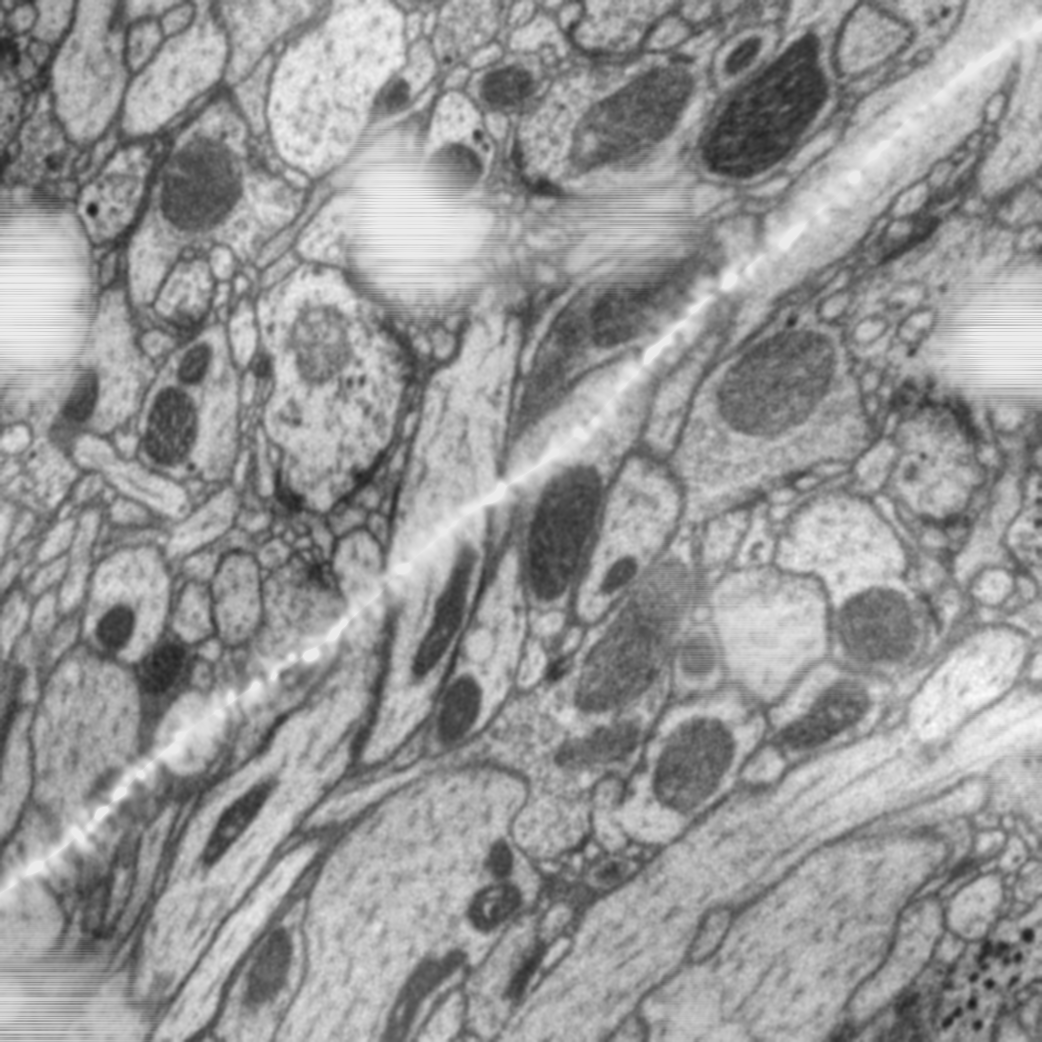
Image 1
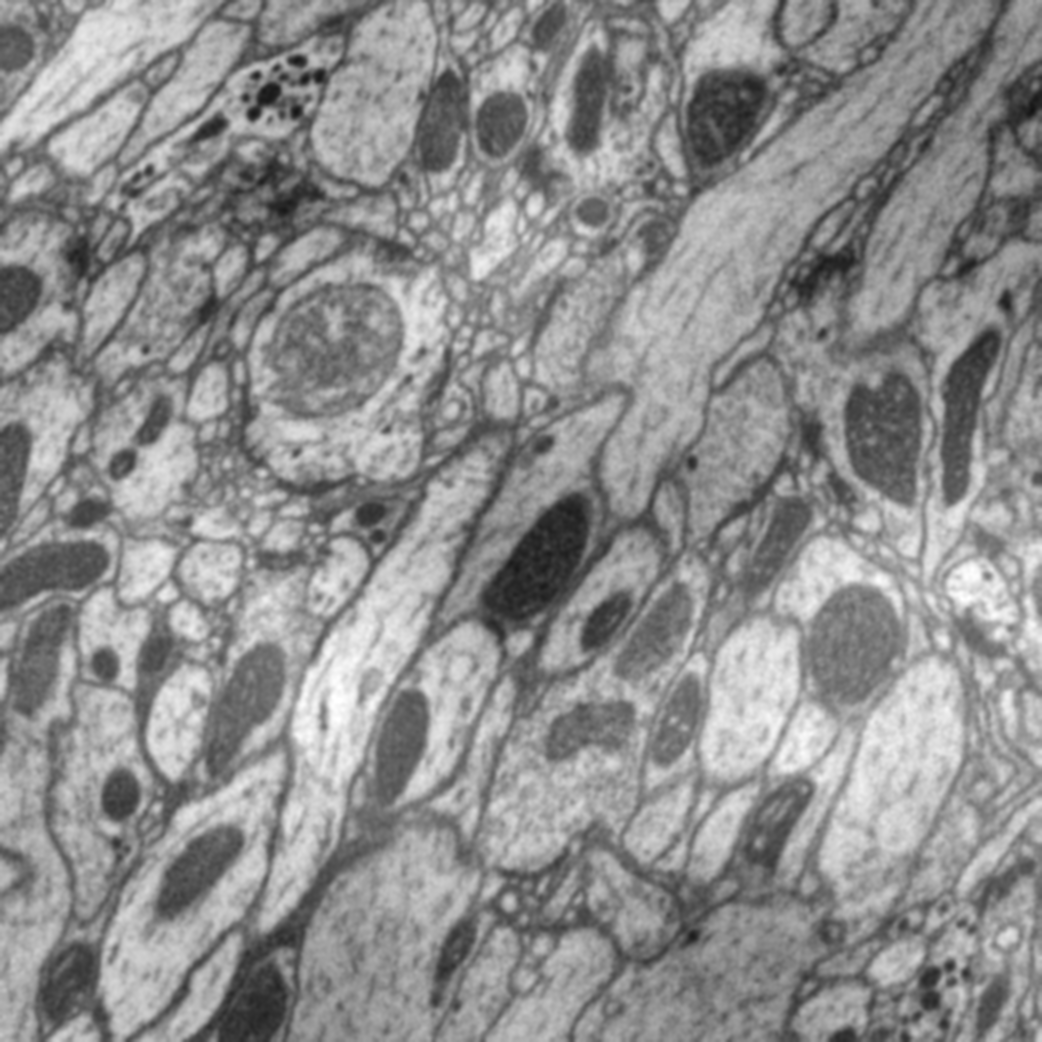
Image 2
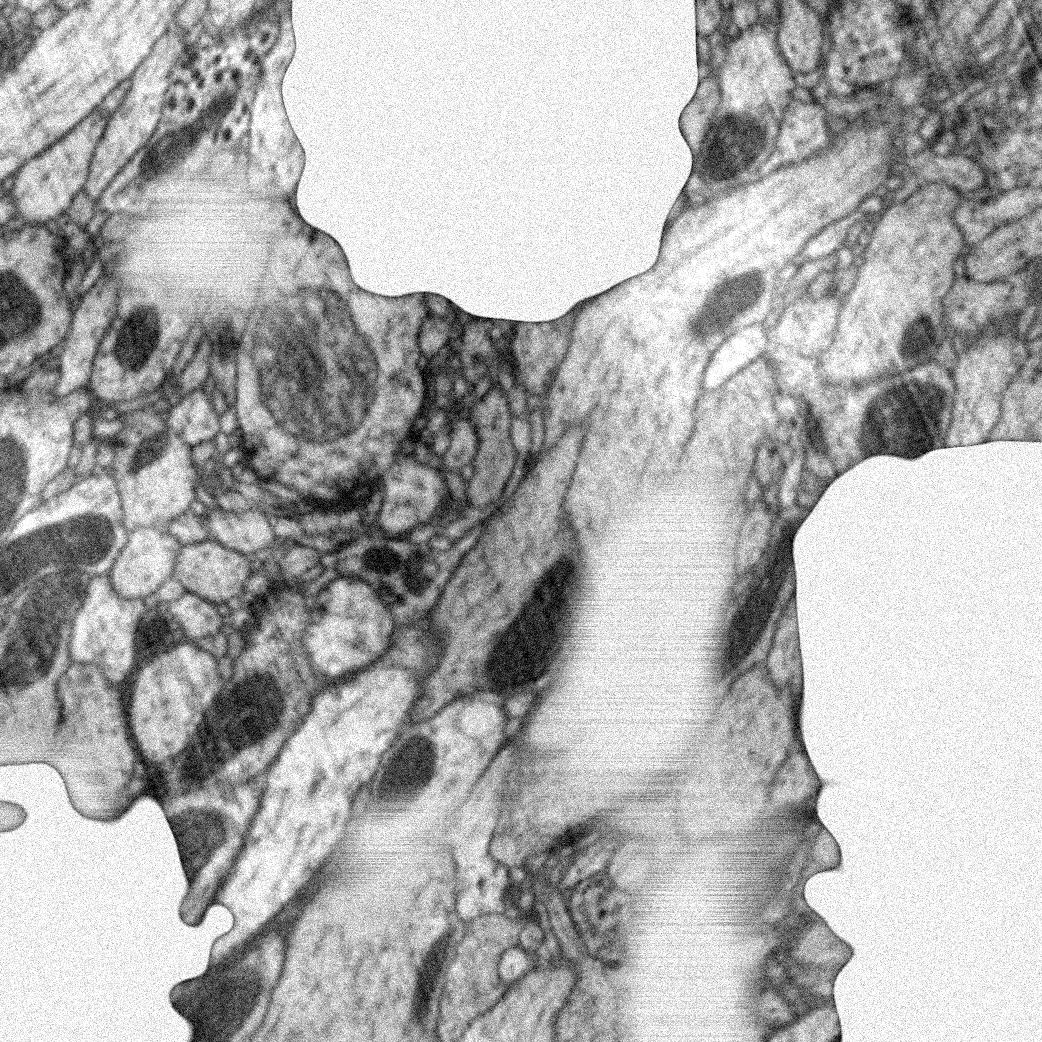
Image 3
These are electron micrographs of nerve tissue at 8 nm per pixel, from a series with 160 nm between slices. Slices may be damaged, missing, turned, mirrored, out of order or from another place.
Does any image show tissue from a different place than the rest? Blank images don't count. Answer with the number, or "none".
none

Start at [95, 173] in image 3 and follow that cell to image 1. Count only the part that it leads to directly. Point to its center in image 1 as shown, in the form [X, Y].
[190, 62]

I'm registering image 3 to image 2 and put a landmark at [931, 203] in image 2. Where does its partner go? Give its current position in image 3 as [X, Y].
[927, 228]

